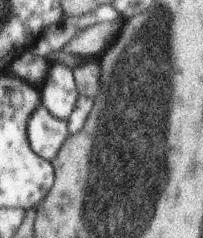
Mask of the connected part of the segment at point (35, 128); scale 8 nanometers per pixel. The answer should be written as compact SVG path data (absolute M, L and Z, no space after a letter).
M46 105L40 106L30 119L31 147L36 151L36 154L46 160L54 160L70 136L67 121L52 116Z

